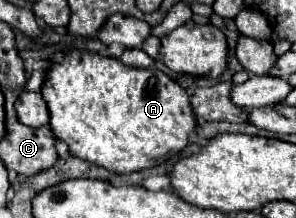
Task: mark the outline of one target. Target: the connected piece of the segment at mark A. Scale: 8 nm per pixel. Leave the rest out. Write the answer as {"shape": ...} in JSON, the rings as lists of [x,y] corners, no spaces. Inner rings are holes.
{"shape":[[[87,50],[67,52],[63,62],[51,64],[41,92],[51,112],[49,126],[53,134],[69,146],[69,152],[115,174],[149,170],[157,166],[157,160],[175,158],[189,144],[189,136],[197,130],[197,120],[189,94],[167,74],[155,68],[129,68],[117,62],[117,58],[99,56]]]}

